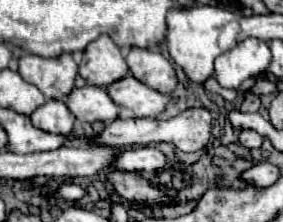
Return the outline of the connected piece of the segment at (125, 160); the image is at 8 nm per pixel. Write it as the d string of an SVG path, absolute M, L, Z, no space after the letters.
M133 147L133 149L127 149L115 161L115 169L143 171L143 173L157 173L165 165L167 165L167 157L155 147Z

